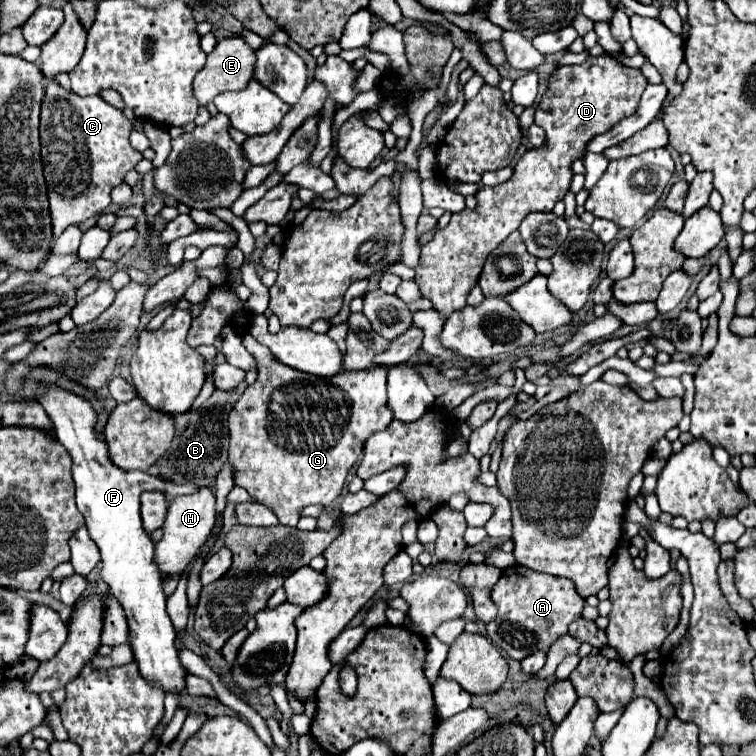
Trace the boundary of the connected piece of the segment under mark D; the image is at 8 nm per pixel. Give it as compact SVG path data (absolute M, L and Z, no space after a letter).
M602 55L602 57L588 57L580 65L562 65L550 75L548 91L542 97L540 107L536 109L536 125L540 125L546 133L546 143L542 147L530 149L524 157L518 159L512 177L496 187L482 187L476 193L476 209L464 209L452 215L450 223L444 229L436 231L436 237L422 247L420 263L416 267L416 281L420 287L422 297L428 297L434 303L434 309L438 309L440 315L450 317L450 313L466 307L466 299L470 289L478 283L482 265L486 257L498 247L500 241L504 241L512 231L518 229L522 219L532 213L532 211L552 211L556 201L560 201L566 191L570 189L572 181L572 171L570 163L574 159L584 157L586 153L586 143L600 133L610 131L618 121L624 117L634 115L634 109L638 109L638 101L642 97L642 91L646 89L648 81L640 73L640 69L624 67L620 65L614 57Z

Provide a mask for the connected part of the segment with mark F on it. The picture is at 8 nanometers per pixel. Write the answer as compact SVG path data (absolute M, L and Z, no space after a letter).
M42 383L38 401L48 413L58 441L72 457L76 505L86 519L90 537L100 549L102 579L108 583L110 593L126 611L134 661L138 663L142 677L146 677L150 683L162 687L164 691L174 689L176 693L184 693L186 671L178 661L178 651L174 647L176 633L166 613L166 595L162 591L160 573L154 569L154 543L142 527L140 495L144 491L162 491L174 499L178 495L192 493L196 485L164 483L150 471L124 471L116 467L110 461L106 439L102 439L94 429L98 423L98 413L86 397Z

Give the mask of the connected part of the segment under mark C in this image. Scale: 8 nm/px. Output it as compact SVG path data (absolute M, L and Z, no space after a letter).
M54 81L46 83L40 117L42 163L48 185L52 233L58 237L68 225L100 215L110 205L110 191L120 185L128 171L144 159L130 145L132 123L120 109L104 103L98 95L78 97Z

